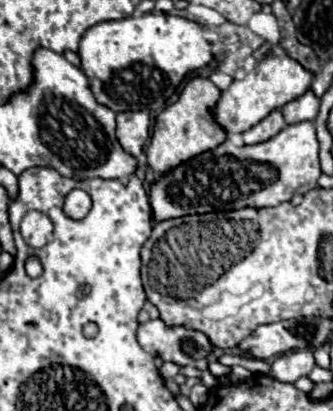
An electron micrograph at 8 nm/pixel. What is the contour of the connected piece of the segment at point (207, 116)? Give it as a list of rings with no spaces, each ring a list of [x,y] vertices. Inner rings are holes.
[[[192,77],[184,91],[180,93],[178,101],[166,107],[154,123],[154,133],[150,139],[150,145],[146,149],[148,165],[162,175],[162,171],[170,171],[170,167],[176,167],[178,163],[190,159],[190,155],[198,155],[202,151],[208,151],[210,147],[218,147],[222,139],[226,137],[224,129],[214,121],[210,109],[216,105],[220,97],[220,89],[206,77]]]

